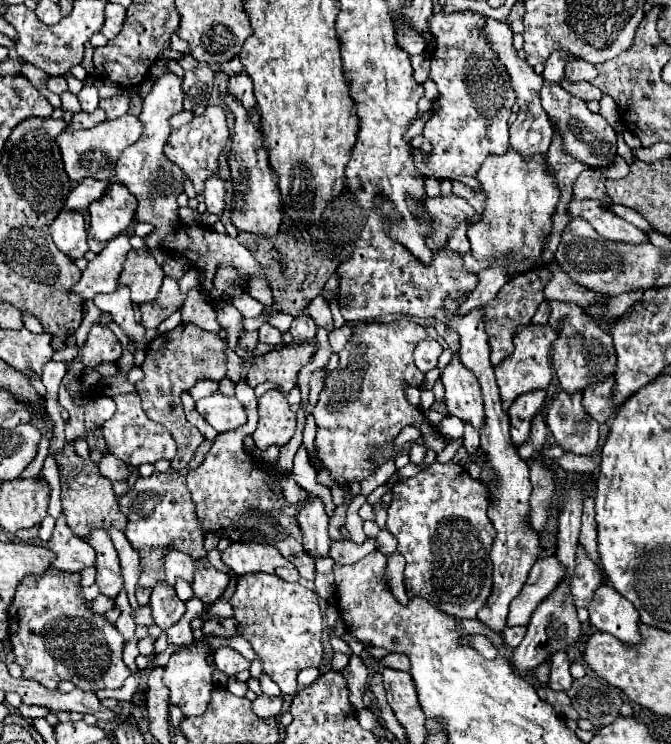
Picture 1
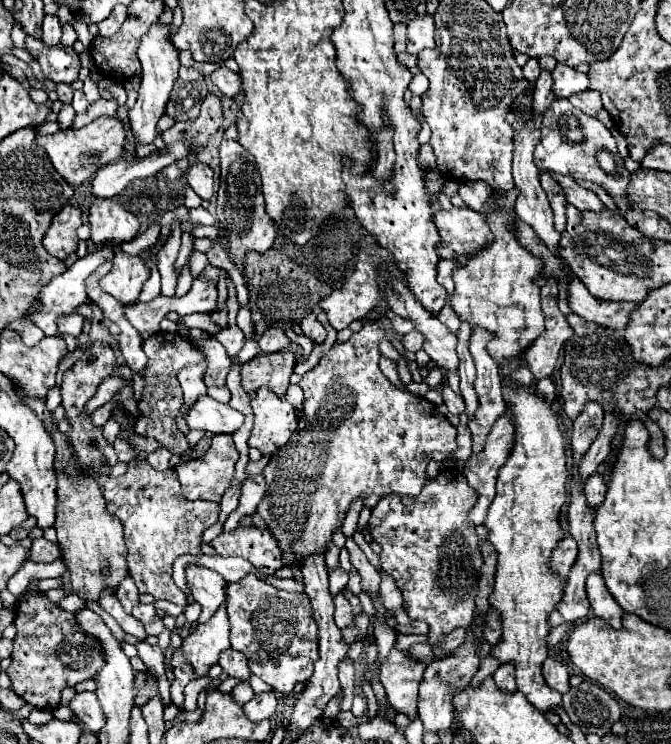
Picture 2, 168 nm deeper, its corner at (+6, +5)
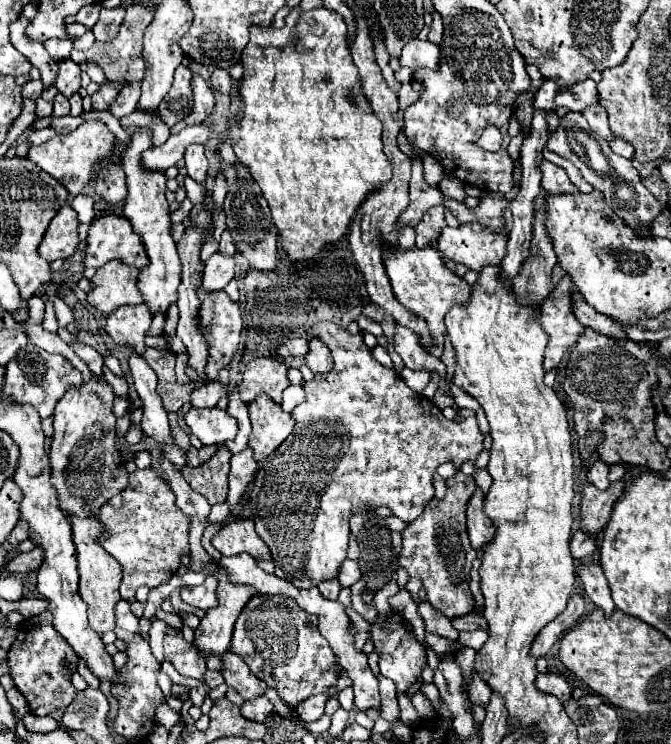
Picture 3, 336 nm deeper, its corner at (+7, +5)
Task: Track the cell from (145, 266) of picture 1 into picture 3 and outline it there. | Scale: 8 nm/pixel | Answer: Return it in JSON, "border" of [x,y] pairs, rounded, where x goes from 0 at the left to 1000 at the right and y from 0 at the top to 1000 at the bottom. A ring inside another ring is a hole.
{"border":[[[162,351],[156,359],[145,362],[142,372],[136,375],[139,388],[130,394],[130,407],[162,423],[180,410],[210,410],[210,394],[204,391],[204,362]]]}

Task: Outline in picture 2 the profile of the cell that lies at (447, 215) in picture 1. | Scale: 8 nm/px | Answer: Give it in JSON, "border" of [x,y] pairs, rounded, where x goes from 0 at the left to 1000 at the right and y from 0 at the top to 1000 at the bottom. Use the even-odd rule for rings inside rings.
{"border":[[[674,278],[671,284],[653,284],[647,300],[656,313],[656,327],[650,337],[662,348],[677,348],[680,343],[694,343],[706,332],[718,332],[730,321],[730,308],[724,305],[724,292],[697,278]]]}

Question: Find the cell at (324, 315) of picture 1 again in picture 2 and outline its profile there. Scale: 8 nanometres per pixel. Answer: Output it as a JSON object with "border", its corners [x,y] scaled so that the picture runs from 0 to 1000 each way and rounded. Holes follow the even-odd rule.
{"border":[[[459,421],[450,431],[447,431],[447,442],[468,456],[468,461],[480,461],[486,456],[486,440],[471,429],[468,421]]]}

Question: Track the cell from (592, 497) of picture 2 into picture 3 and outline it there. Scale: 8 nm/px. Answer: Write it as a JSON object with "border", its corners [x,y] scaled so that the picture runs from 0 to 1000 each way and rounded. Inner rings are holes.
{"border":[[[887,617],[884,625],[878,628],[878,638],[875,638],[875,641],[878,641],[878,647],[881,647],[890,657],[902,660],[902,657],[908,655],[905,636],[908,636],[908,625],[905,625],[902,620],[896,620],[896,617]]]}

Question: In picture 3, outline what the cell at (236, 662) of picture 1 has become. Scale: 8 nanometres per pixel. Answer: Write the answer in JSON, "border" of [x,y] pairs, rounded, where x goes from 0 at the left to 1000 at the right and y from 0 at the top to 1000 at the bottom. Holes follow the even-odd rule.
{"border":[[[341,875],[329,880],[329,888],[332,888],[332,897],[329,897],[329,905],[335,910],[335,918],[347,926],[353,926],[353,931],[362,937],[362,940],[377,940],[383,934],[392,934],[395,931],[395,918],[380,910],[371,897],[362,891],[359,883],[353,880],[344,880]]]}

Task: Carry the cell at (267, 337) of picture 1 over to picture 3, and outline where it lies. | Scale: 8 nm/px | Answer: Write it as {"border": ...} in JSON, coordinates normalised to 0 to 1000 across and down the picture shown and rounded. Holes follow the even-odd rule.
{"border":[[[455,453],[431,456],[413,469],[416,483],[431,483],[431,480],[455,480],[461,474],[461,458]]]}

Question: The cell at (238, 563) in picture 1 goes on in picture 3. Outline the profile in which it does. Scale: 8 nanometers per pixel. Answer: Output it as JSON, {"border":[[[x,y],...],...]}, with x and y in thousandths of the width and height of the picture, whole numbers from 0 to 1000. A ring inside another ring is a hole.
{"border":[[[356,698],[341,706],[332,706],[320,719],[317,719],[317,735],[329,746],[356,746],[356,743],[371,743],[380,751],[395,751],[404,754],[401,735],[395,727],[383,719],[377,698]]]}

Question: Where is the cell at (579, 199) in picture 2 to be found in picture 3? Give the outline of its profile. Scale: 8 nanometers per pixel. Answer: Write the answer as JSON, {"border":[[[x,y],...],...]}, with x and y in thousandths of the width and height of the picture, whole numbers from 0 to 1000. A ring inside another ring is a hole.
{"border":[[[809,214],[806,219],[806,233],[809,233],[809,241],[806,241],[806,251],[812,251],[815,259],[836,259],[836,257],[860,257],[860,251],[848,243],[848,238],[842,235],[842,227],[839,224],[830,224],[818,216]]]}

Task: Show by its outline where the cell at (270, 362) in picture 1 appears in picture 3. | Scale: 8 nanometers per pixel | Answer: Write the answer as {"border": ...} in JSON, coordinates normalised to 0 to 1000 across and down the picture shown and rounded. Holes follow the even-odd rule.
{"border":[[[386,480],[368,488],[356,517],[356,531],[365,542],[374,542],[383,531],[395,528],[410,542],[419,542],[419,528],[428,517],[428,493],[407,480]]]}

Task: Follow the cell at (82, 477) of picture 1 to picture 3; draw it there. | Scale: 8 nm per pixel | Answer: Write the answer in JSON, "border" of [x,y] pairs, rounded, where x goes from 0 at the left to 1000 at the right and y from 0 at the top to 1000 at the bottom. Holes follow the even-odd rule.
{"border":[[[145,695],[133,698],[106,698],[109,706],[109,730],[115,735],[115,757],[118,757],[118,800],[133,813],[133,837],[151,853],[171,845],[171,813],[180,805],[177,786],[180,786],[180,762],[177,757],[154,738],[145,735],[145,719],[151,719],[151,703]]]}

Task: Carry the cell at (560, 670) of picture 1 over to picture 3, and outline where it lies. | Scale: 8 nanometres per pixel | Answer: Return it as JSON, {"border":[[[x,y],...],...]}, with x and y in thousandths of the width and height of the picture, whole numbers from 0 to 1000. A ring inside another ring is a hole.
{"border":[[[812,905],[812,907],[800,907],[797,913],[797,923],[806,929],[806,931],[818,931],[818,934],[827,934],[836,945],[845,945],[851,937],[851,923],[848,918],[842,915],[842,910],[836,907],[827,907],[827,905]]]}

